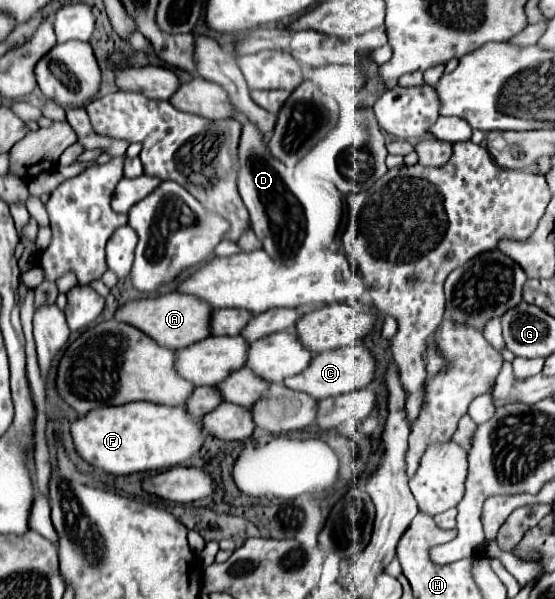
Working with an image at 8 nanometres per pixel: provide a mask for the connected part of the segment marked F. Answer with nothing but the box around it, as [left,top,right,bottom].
[70,401,202,475]

